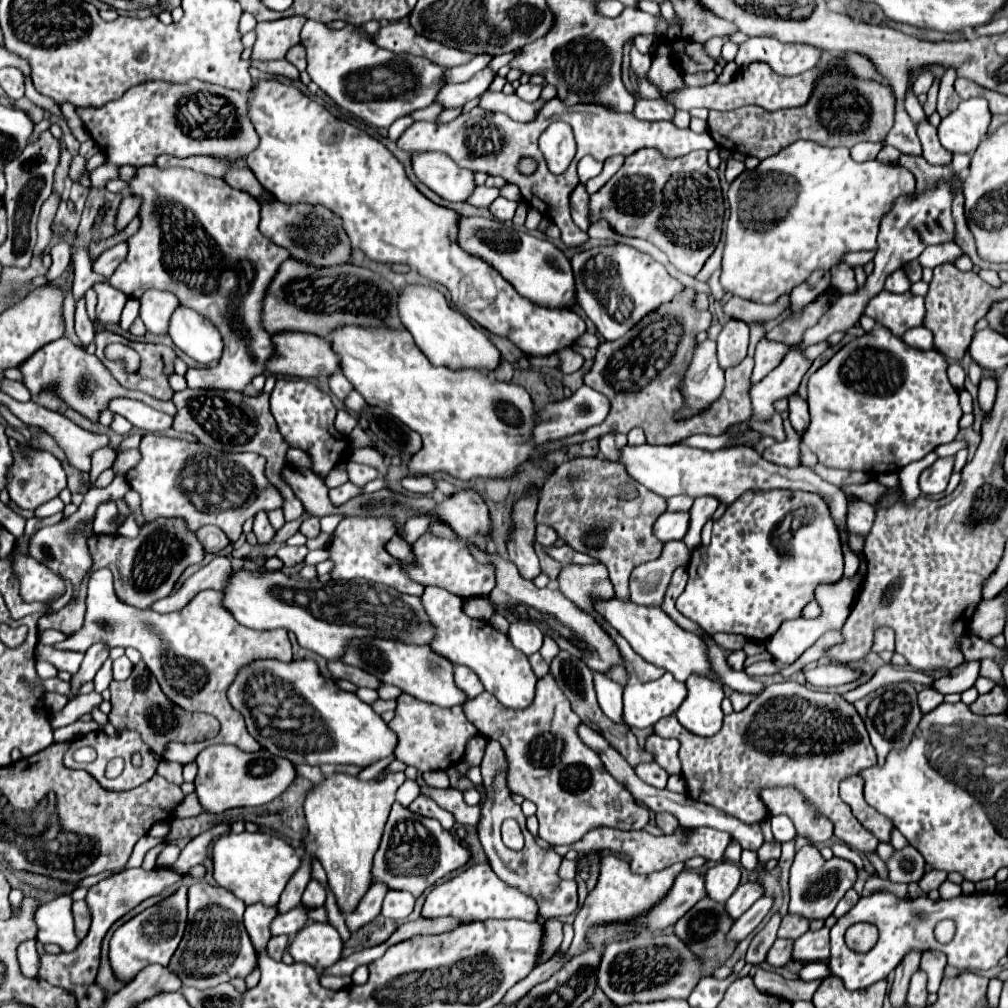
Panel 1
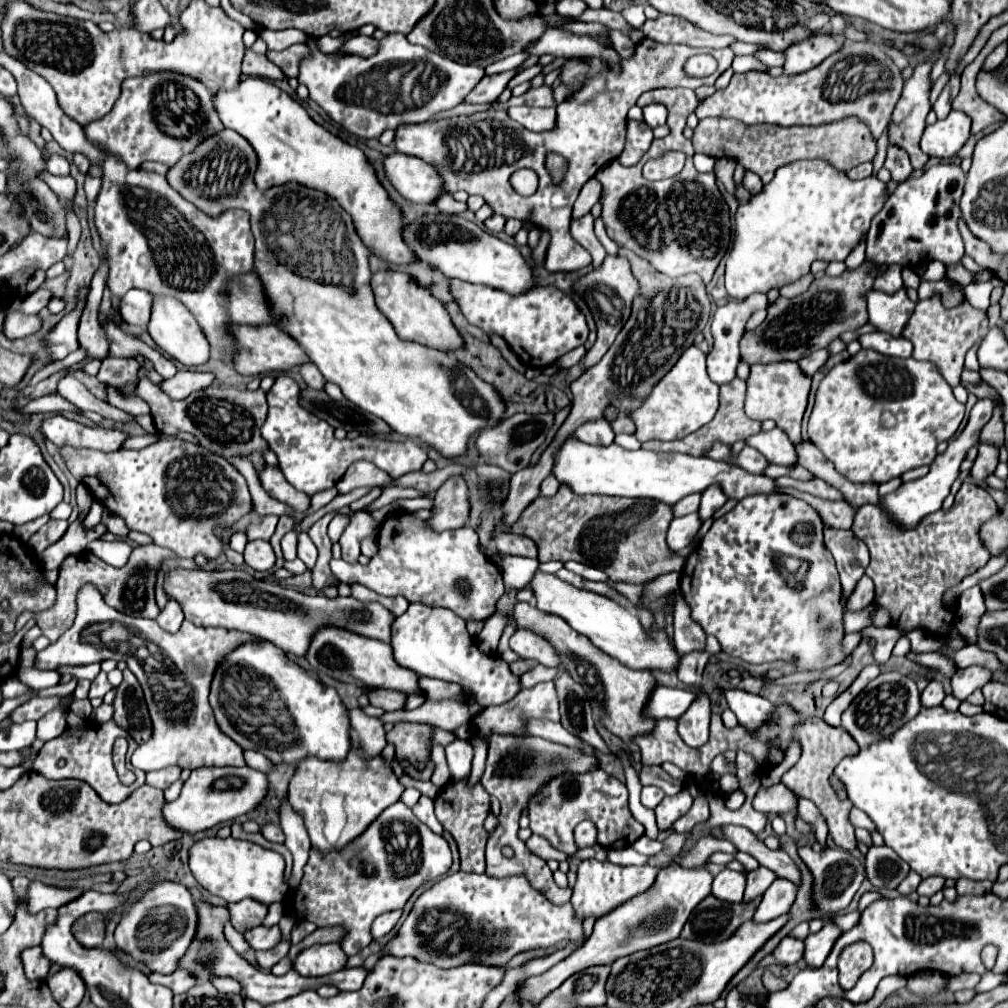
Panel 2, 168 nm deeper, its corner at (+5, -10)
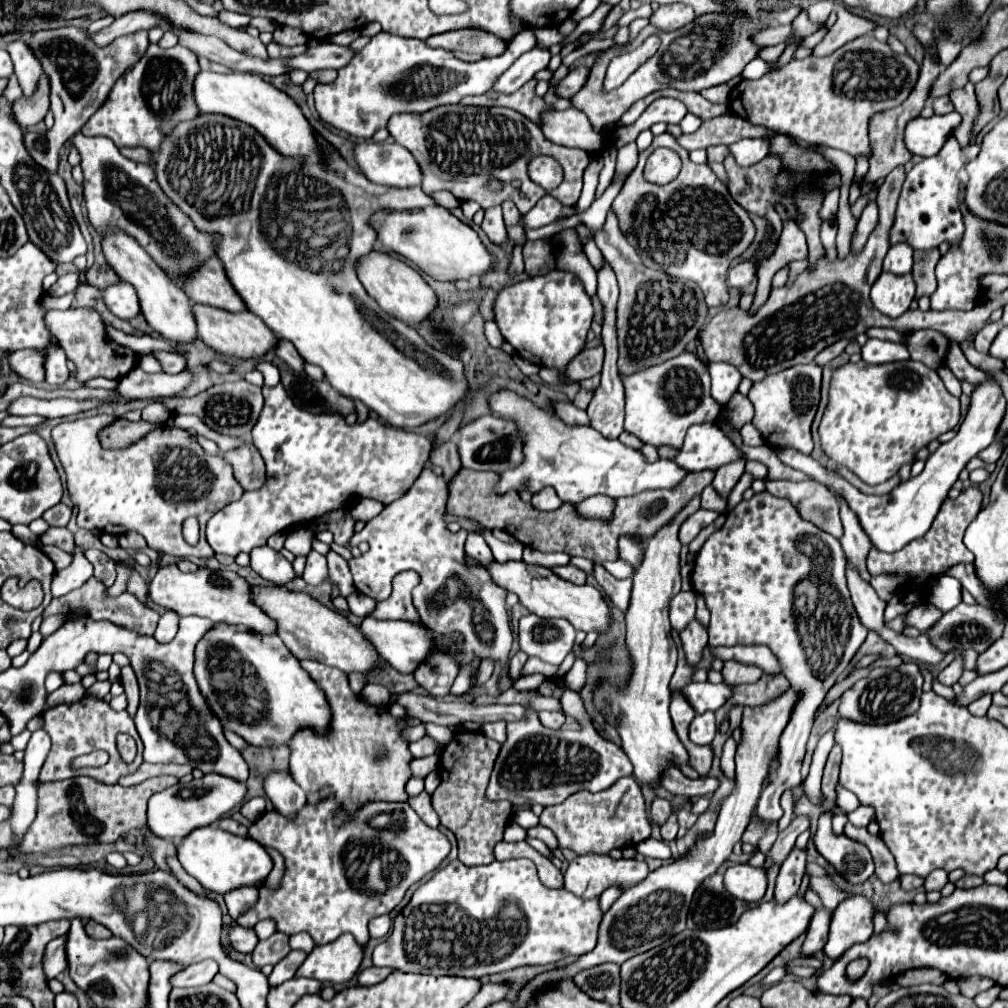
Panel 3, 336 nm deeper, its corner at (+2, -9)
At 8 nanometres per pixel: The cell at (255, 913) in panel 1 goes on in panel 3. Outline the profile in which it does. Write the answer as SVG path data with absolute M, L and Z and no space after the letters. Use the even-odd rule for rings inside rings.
M246 886L244 890L232 890L232 894L224 894L224 900L226 900L232 920L236 922L240 918L240 914L244 914L244 912L248 912L248 908L256 906L258 890L252 886L250 888Z

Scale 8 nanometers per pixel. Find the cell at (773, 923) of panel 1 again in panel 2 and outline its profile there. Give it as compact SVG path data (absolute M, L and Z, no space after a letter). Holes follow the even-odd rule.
M765 971L765 975L763 975L763 985L765 985L767 993L775 993L775 991L785 989L789 983L783 981L783 979L779 979L779 977L775 977L775 975L771 975L769 971Z

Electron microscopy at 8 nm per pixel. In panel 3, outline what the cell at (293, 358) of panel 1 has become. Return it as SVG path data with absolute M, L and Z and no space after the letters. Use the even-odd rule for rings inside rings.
M196 304L194 316L196 316L200 340L208 348L212 348L214 352L218 352L222 356L232 356L232 358L242 358L242 360L262 358L270 350L274 350L276 344L278 344L278 336L260 318L256 318L256 314L252 314L252 312L232 314L232 312L224 312L224 310L216 310L216 308L210 308L210 306Z

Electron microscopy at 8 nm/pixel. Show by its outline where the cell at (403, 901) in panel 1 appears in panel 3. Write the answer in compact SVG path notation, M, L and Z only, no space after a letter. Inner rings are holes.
M378 916L378 918L374 918L370 922L370 926L368 926L370 936L372 938L384 938L388 934L388 930L390 930L390 924L392 924L390 916Z

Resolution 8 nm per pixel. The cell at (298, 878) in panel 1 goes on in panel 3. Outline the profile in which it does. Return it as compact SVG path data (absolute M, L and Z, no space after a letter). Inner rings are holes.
M272 772L264 782L266 796L274 804L274 808L284 814L284 818L294 820L296 814L306 806L304 790L292 780L288 772Z

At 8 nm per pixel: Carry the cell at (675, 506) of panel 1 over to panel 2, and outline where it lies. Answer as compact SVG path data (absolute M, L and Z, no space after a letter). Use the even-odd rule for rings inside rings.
M689 495L689 497L681 499L679 503L675 503L675 505L673 505L675 517L679 517L679 515L687 515L687 513L693 513L693 511L697 511L697 507L699 507L699 501L701 501L701 495Z

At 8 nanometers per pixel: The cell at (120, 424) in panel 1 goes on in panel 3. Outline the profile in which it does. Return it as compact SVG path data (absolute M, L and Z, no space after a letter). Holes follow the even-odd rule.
M34 348L16 350L10 354L10 368L26 380L30 380L34 384L42 384L46 378L44 358L46 358L46 354L42 350L34 350Z

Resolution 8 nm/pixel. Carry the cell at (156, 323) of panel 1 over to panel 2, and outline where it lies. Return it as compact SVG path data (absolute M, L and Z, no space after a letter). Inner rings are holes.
M141 289L127 291L127 295L119 299L119 315L127 325L145 327L151 317L151 295Z

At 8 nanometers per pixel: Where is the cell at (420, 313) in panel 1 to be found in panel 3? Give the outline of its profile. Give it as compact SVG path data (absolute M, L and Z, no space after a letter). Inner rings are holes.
M372 250L368 256L364 256L358 264L358 278L362 282L362 286L366 288L366 292L378 302L378 306L388 312L390 316L410 324L410 326L418 326L424 320L430 318L432 310L438 308L438 296L436 292L424 282L424 278L410 268L406 262L392 258L386 252L376 252Z

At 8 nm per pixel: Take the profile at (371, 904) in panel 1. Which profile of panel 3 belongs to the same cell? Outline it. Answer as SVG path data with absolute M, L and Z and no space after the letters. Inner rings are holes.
M292 950L284 960L280 960L280 962L274 966L272 974L268 976L270 986L282 984L282 982L294 978L294 976L296 976L296 970L302 966L302 962L306 960L306 956L308 956L308 954L306 954L304 950Z

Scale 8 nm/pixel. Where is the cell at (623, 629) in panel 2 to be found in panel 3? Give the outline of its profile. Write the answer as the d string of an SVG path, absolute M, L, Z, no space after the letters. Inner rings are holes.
M506 562L506 564L490 564L486 566L492 574L492 580L504 586L508 592L518 594L520 602L540 618L566 618L576 630L606 634L612 626L612 608L604 600L602 592L590 584L576 586L564 578L558 578L550 568L532 566L526 562Z

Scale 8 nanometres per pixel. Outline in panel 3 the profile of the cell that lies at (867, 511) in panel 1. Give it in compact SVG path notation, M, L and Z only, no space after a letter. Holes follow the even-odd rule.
M766 480L766 490L774 496L788 498L800 510L800 514L804 514L804 518L814 522L820 530L832 534L834 538L842 536L838 498L824 484L816 480L806 482Z

